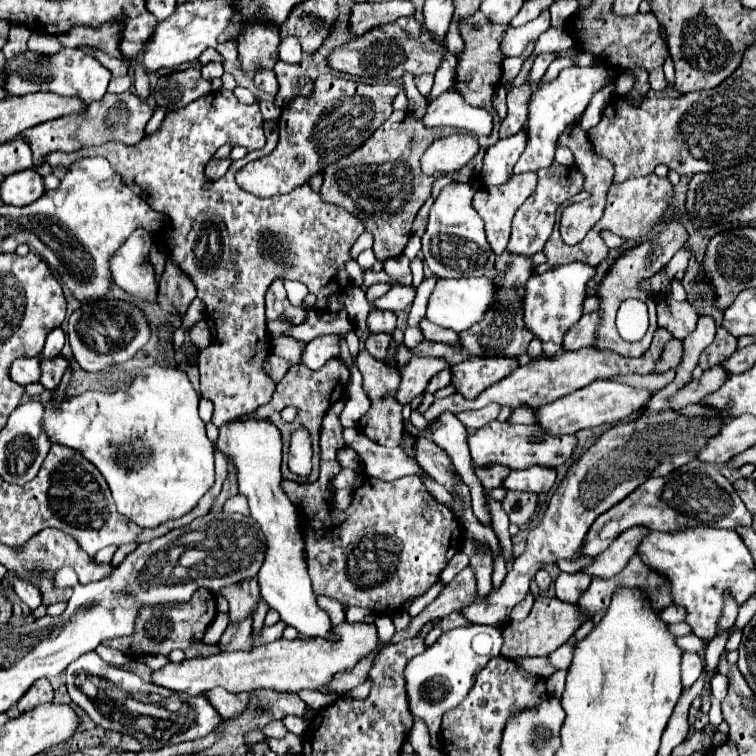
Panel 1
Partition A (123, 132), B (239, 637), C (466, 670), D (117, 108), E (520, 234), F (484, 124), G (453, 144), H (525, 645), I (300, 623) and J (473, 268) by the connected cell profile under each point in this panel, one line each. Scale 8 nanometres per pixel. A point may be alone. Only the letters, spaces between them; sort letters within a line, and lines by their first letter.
A D
B
C
E
F
G
H
I
J

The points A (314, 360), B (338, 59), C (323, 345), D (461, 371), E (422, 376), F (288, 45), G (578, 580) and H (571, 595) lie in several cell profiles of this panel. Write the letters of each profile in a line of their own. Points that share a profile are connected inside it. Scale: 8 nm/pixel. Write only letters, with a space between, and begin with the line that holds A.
A C
B
D
E
F
G H

